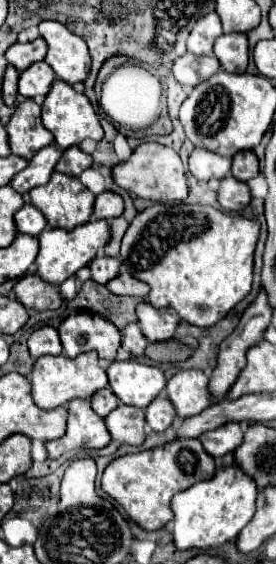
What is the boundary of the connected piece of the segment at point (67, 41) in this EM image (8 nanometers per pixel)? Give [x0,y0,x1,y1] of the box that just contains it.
[39,21,91,85]

